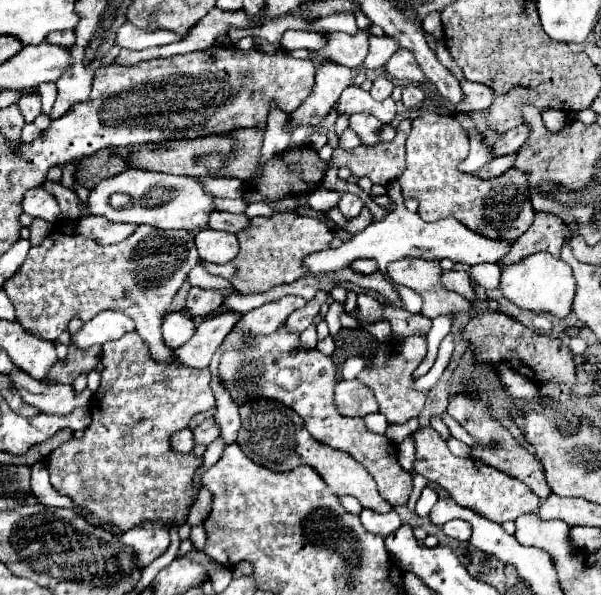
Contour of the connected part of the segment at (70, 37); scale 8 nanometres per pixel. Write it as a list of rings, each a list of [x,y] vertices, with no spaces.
[[[64,30],[64,32],[52,32],[48,36],[48,43],[54,44],[54,46],[60,46],[60,48],[66,48],[70,50],[73,44],[75,44],[75,34],[72,30]]]

